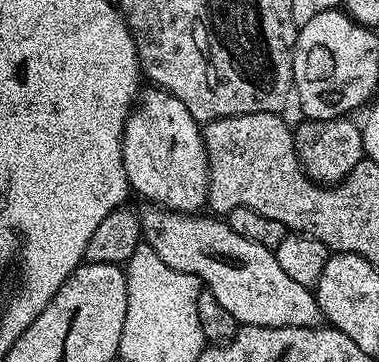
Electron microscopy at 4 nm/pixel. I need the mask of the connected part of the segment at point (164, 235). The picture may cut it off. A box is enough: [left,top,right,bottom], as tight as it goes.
[141,203,324,329]

